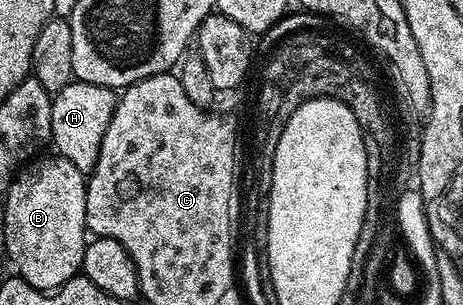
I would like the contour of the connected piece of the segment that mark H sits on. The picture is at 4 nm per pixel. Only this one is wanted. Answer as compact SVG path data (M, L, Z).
M77 79L53 94L50 141L58 148L55 149L57 156L68 159L68 163L76 163L81 173L89 174L100 155L100 143L104 143L104 131L108 131L108 123L112 123L116 106L115 90Z

